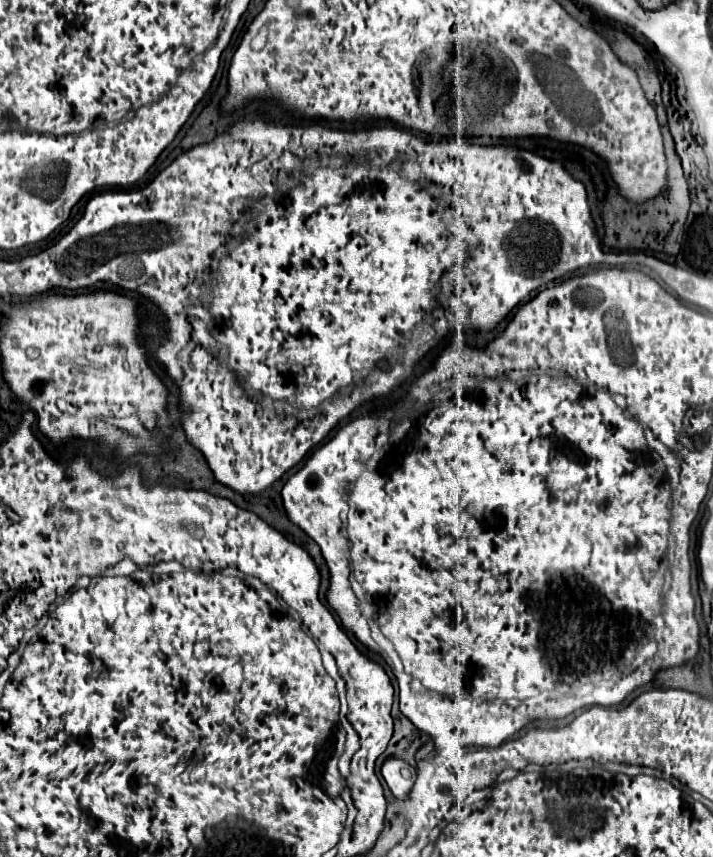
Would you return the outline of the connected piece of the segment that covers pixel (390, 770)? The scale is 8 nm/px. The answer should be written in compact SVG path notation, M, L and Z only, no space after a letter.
M387 759L385 765L381 767L381 775L387 783L387 787L391 789L393 797L405 801L409 797L409 791L415 783L415 769L411 765L407 765L401 759Z

